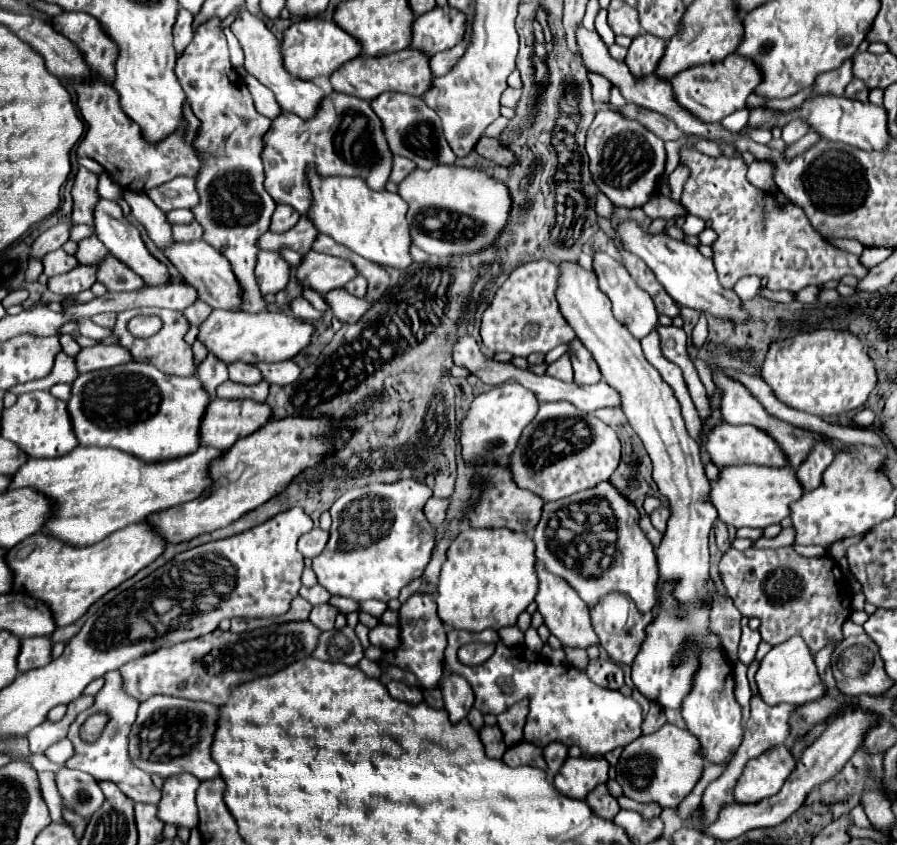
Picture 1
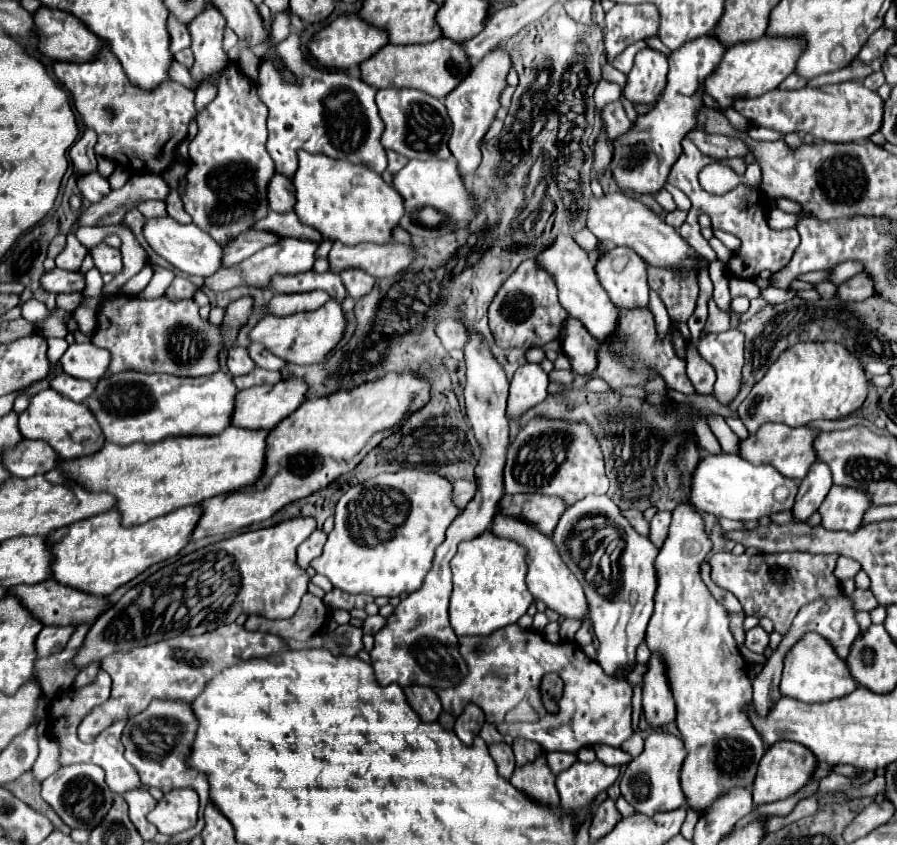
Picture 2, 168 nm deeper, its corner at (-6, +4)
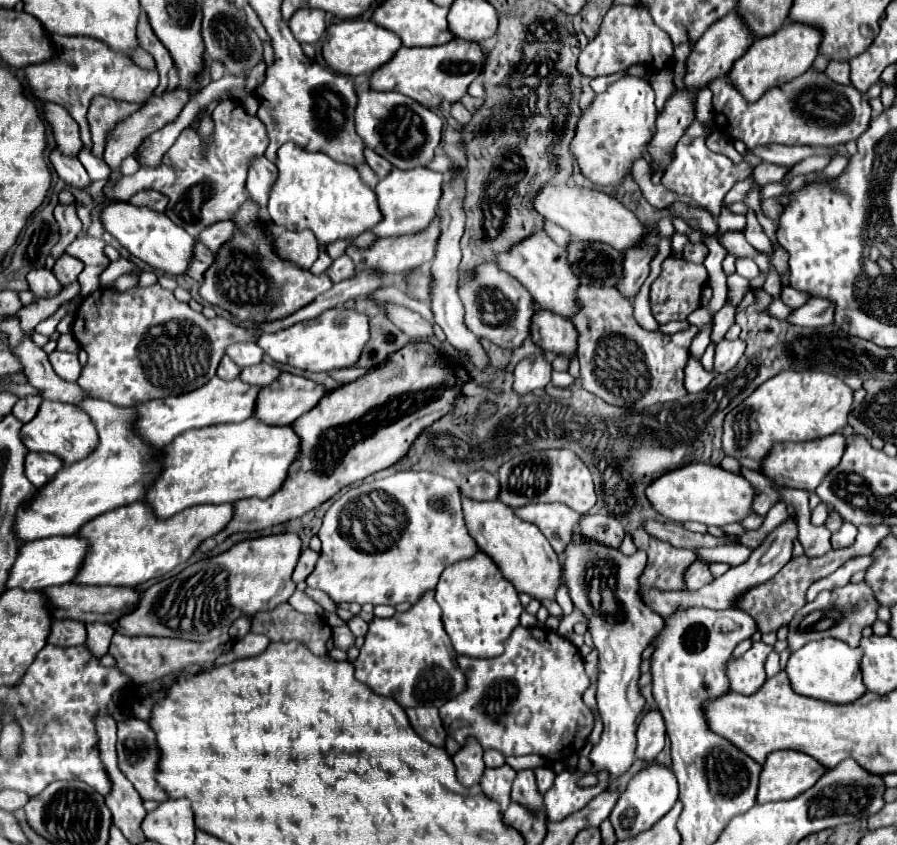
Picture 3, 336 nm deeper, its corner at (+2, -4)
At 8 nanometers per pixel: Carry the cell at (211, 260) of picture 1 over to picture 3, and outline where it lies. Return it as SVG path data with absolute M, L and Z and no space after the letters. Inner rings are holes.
M111 201L101 209L101 223L105 231L115 237L131 255L149 263L155 269L161 269L169 275L185 275L187 265L193 255L195 239L175 225L165 213L157 213L149 207L137 207L129 201Z

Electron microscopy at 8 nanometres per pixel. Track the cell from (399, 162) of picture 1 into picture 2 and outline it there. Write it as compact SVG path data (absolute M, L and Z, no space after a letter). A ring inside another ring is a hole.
M387 151L387 159L389 159L389 167L387 167L387 171L391 173L391 175L395 175L395 173L399 173L405 165L407 165L407 157L401 157L399 153L393 153L393 151Z

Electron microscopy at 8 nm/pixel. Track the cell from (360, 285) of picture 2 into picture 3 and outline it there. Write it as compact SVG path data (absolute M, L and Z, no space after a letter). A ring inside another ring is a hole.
M341 255L339 259L335 259L335 261L327 267L325 273L331 277L333 283L339 283L339 281L343 281L343 279L353 277L353 275L355 275L355 267L353 267L353 261L349 261L349 257Z

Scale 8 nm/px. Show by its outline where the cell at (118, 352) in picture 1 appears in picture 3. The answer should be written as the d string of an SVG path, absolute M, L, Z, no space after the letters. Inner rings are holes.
M53 351L49 355L49 363L53 365L53 369L57 371L57 375L65 381L77 381L77 377L81 375L81 365L77 355L73 353L63 353L63 351Z

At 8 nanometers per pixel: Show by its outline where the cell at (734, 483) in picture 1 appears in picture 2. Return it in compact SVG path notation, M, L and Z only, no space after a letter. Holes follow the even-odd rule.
M705 455L693 473L689 501L701 513L713 513L735 521L759 521L761 517L791 509L797 491L797 481L781 477L781 473L769 465L751 465L739 455Z

